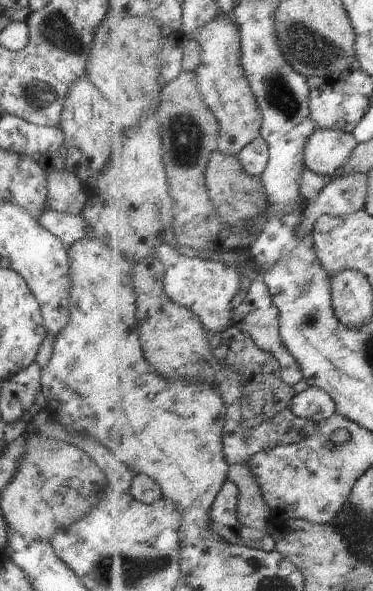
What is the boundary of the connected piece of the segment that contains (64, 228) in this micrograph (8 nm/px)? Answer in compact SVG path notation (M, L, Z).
M44 209L36 214L36 219L49 234L55 235L67 247L86 235L86 222L80 215Z

